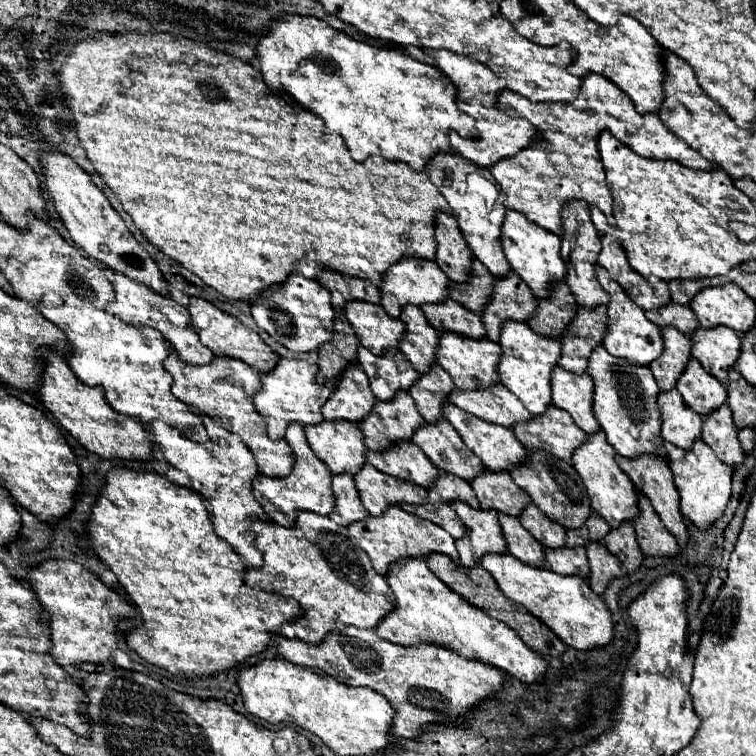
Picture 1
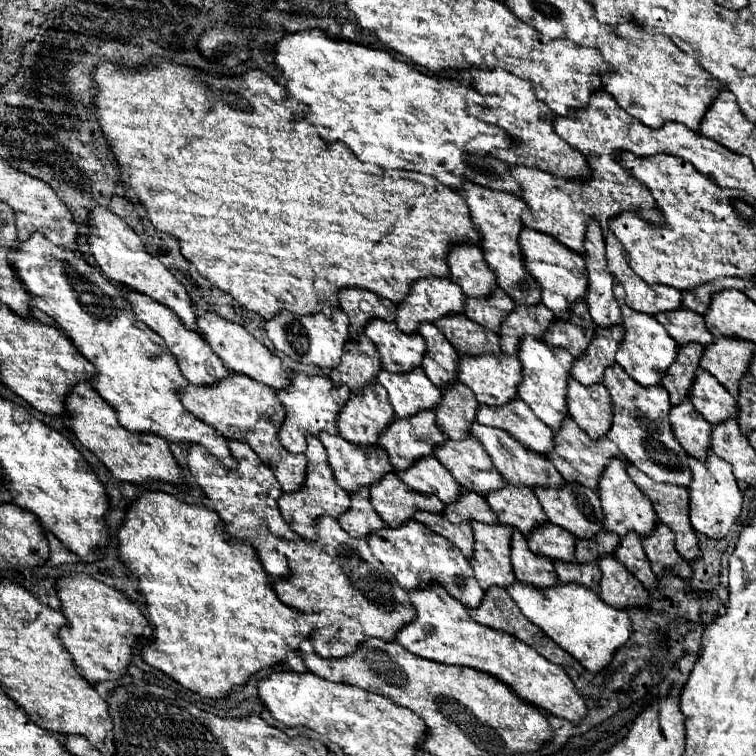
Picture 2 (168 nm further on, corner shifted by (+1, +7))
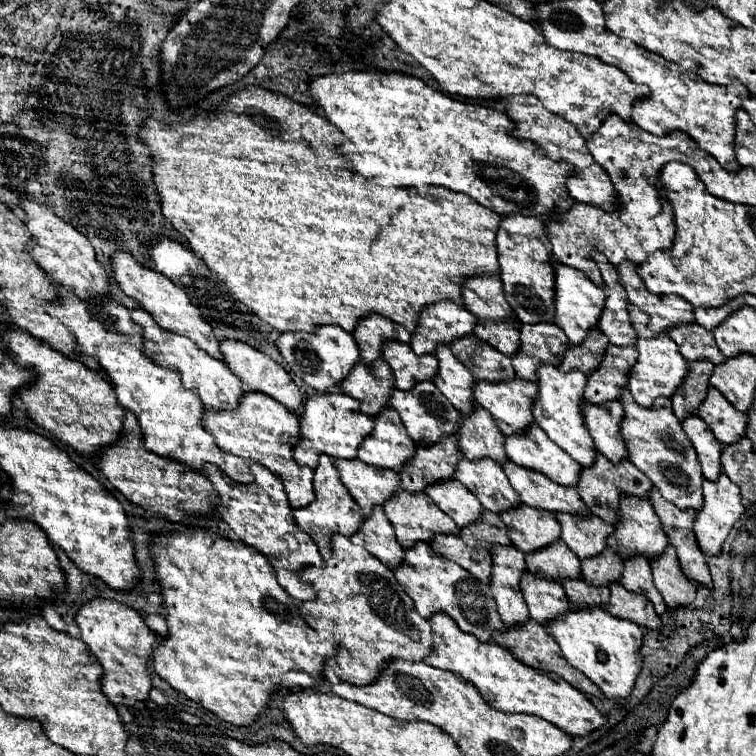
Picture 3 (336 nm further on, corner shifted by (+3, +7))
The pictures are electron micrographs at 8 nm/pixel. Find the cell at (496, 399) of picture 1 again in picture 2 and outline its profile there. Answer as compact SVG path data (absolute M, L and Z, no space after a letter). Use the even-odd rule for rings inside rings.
M513 398L503 406L485 406L477 408L477 422L493 428L507 430L527 448L547 454L553 450L553 430L545 426L521 398Z

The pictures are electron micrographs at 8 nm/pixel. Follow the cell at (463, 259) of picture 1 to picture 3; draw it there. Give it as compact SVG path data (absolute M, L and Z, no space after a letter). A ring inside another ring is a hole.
M473 276L463 284L463 300L467 310L475 314L479 320L499 322L499 318L507 318L507 314L515 314L507 300L503 298L503 282L495 276Z

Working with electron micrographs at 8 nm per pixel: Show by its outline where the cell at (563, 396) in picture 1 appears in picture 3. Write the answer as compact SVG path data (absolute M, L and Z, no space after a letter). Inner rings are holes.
M619 400L605 402L603 406L585 404L583 416L589 434L595 440L597 450L607 456L613 464L627 460L623 450L623 438L619 438L619 422L623 420L623 406Z

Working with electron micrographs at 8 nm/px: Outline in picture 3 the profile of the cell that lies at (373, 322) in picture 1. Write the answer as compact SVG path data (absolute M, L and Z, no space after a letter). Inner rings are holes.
M385 342L383 360L391 366L395 374L395 386L399 390L411 390L419 380L433 380L439 362L431 354L417 356L411 346L401 342Z

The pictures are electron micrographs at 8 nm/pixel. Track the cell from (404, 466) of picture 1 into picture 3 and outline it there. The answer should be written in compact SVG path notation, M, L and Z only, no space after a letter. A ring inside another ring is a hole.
M447 480L447 482L439 482L435 486L429 486L427 496L431 496L431 500L447 514L453 518L453 522L459 528L465 528L473 522L477 522L483 514L483 506L481 502L475 498L475 494L471 494L461 482L457 480Z

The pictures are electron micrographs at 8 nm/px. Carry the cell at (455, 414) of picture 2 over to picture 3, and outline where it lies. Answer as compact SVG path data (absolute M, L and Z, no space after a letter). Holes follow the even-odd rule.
M477 406L473 414L463 416L457 440L461 444L461 452L471 462L475 462L477 458L493 458L499 464L509 460L505 456L507 452L503 446L503 432L495 426L491 414L487 414L487 410L483 410L481 406Z

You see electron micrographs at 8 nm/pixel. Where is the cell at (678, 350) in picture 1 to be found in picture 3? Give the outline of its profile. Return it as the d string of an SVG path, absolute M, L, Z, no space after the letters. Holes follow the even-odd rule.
M699 360L699 362L691 364L685 382L671 398L673 400L673 412L679 420L689 418L691 414L697 414L699 406L703 404L703 398L707 396L709 378L713 374L713 368L715 366L711 366L711 362L707 362L707 360Z

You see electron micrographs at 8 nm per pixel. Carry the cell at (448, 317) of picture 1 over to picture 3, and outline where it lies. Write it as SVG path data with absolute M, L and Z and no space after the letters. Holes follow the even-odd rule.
M475 334L455 340L449 348L477 380L483 378L485 382L507 382L507 378L515 378L511 360L493 346L487 346L487 342L479 340Z

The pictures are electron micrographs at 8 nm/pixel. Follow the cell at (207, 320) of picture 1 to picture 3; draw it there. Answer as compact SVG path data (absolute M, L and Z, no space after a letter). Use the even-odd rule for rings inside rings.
M223 340L221 342L221 352L225 356L225 364L227 368L241 378L241 382L245 384L247 392L261 392L271 396L273 400L281 402L283 406L287 406L291 412L299 414L299 410L303 410L303 394L299 392L297 384L291 380L291 376L283 370L283 366L279 366L275 360L271 360L267 354L255 350L253 346L245 344L245 342L235 342L235 340Z

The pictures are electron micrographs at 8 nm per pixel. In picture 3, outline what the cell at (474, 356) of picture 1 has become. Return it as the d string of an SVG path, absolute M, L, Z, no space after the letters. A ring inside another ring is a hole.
M513 378L511 382L477 382L475 400L491 412L505 436L523 434L535 424L531 418L531 398L535 398L535 384Z

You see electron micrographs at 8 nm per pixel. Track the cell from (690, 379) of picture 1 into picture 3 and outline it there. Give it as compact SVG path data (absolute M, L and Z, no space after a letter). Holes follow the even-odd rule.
M709 388L709 394L697 416L707 422L707 426L721 444L739 442L739 438L745 436L747 414L735 410L715 388Z

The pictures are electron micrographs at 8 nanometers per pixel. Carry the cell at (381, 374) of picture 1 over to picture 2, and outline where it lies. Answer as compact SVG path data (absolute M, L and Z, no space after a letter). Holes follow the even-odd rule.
M421 366L409 370L407 374L379 370L377 382L385 386L395 416L399 418L413 416L423 408L435 408L441 402L439 388L435 388L433 382L429 382Z

